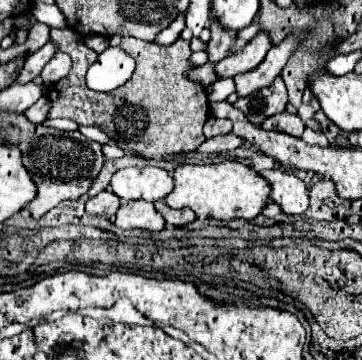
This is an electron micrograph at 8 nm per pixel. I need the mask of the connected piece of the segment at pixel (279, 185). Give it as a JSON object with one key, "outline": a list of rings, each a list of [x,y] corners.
{"outline":[[[267,169],[261,171],[261,175],[271,185],[271,199],[281,205],[283,213],[289,215],[301,215],[309,207],[309,189],[305,181],[301,181],[297,175],[281,171],[281,169]]]}

